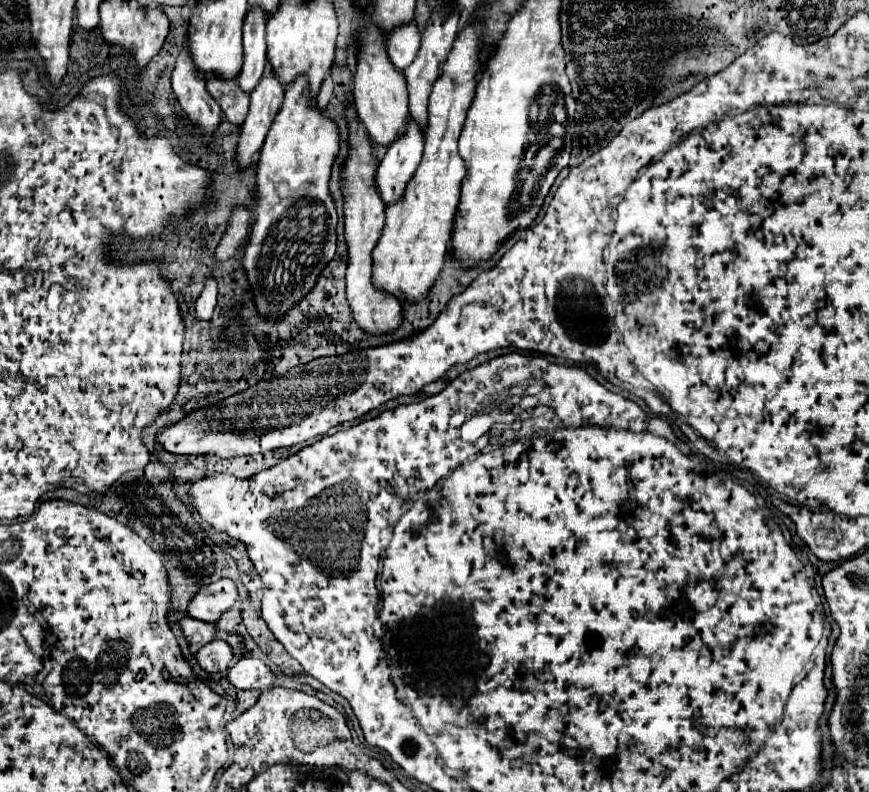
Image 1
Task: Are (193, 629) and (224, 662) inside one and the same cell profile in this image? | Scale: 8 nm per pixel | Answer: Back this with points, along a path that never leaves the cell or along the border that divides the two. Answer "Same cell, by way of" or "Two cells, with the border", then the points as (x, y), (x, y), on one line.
Two cells, with the border (195, 654), (202, 647), (204, 647), (204, 645), (207, 645), (208, 643), (210, 643), (210, 641), (213, 641), (217, 638)

